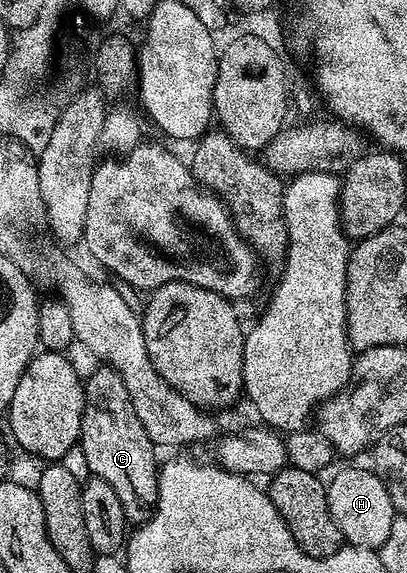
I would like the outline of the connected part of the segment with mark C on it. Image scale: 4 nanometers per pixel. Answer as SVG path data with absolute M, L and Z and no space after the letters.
M100 367L84 381L84 414L80 428L78 448L86 455L86 463L91 476L102 479L114 487L118 495L118 503L122 503L122 511L133 526L143 525L156 510L158 499L158 460L157 446L152 444L150 435L146 435L146 427L142 427L142 419L138 419L134 411L134 403L130 399L130 391L126 391L126 383L122 383L122 375L116 369Z

